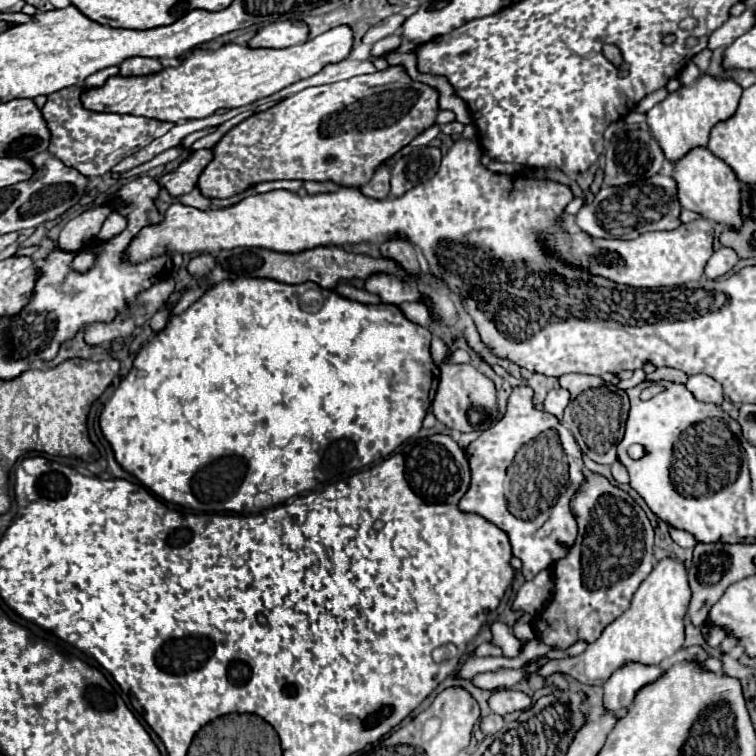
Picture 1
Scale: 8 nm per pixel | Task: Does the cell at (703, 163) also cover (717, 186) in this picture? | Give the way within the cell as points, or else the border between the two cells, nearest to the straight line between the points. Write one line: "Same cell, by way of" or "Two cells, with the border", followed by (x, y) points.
Same cell, by way of (711, 176)

